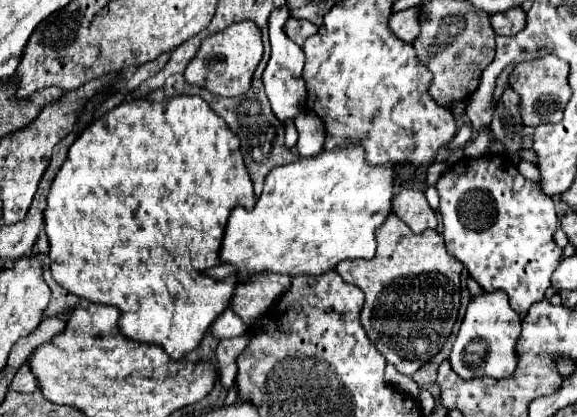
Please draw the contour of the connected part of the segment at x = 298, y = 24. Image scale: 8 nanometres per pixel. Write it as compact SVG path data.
M287 19L283 31L287 33L289 39L293 39L297 45L303 45L307 37L317 33L317 27L311 25L311 21L303 21L303 19Z

